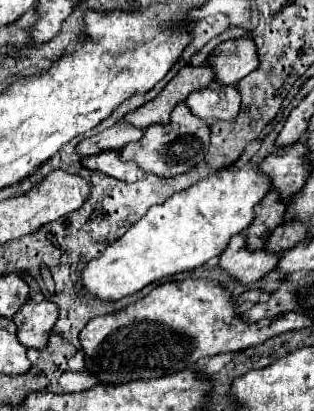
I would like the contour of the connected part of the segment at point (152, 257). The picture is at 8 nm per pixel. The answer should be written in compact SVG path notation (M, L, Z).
M246 163L240 169L234 165L222 167L186 191L172 195L162 205L152 205L148 213L118 241L110 243L100 257L88 261L82 269L84 289L102 301L120 301L154 281L202 267L208 259L224 251L232 235L242 233L252 223L254 205L268 191L268 177L260 175L256 165Z

